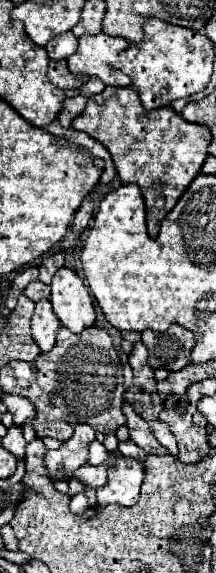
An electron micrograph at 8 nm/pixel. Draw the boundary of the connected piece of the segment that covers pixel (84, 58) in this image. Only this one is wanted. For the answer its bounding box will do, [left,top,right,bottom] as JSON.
[68,32,130,86]

